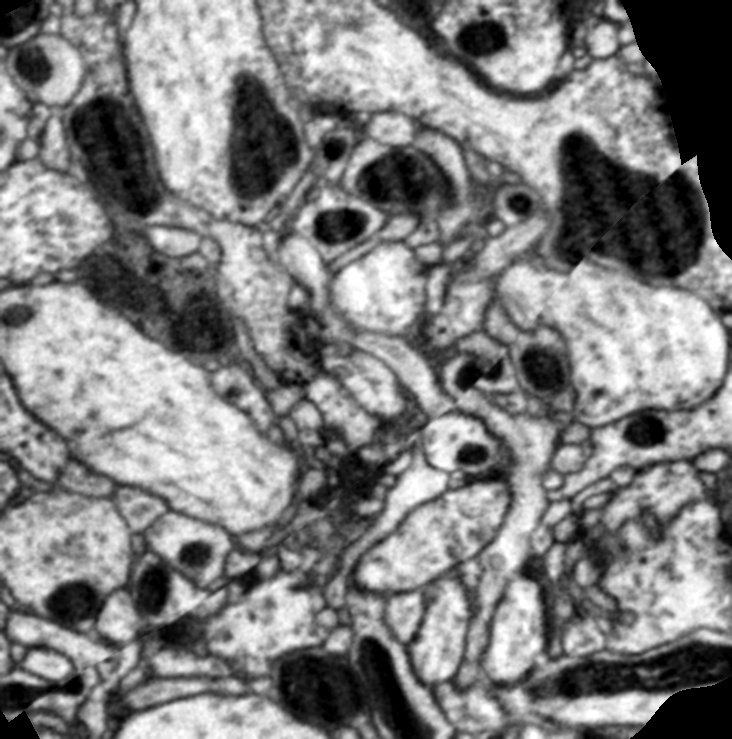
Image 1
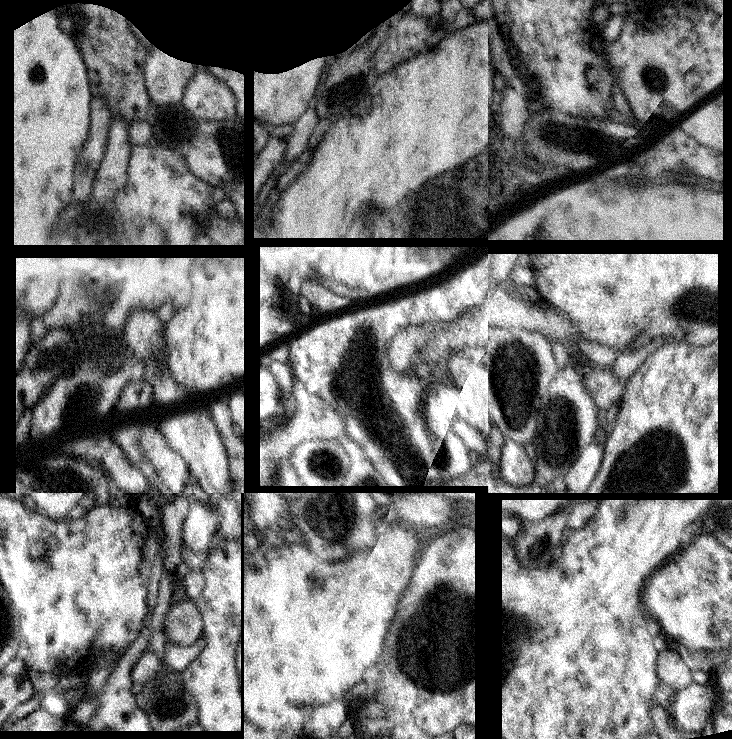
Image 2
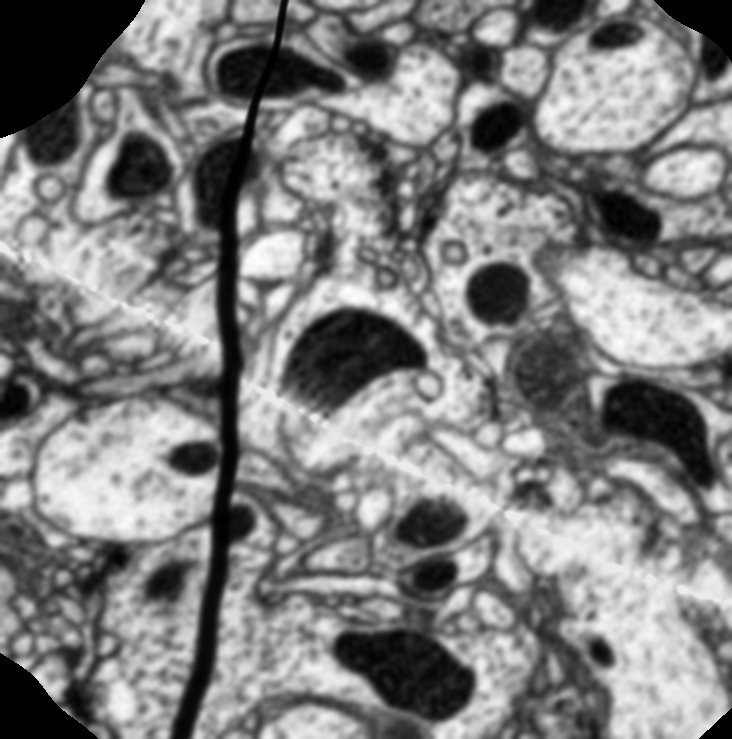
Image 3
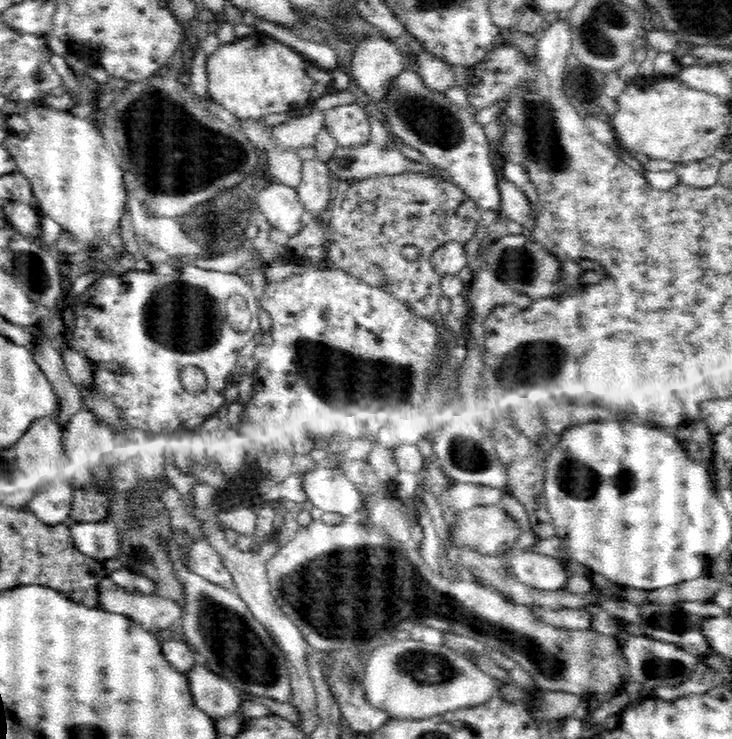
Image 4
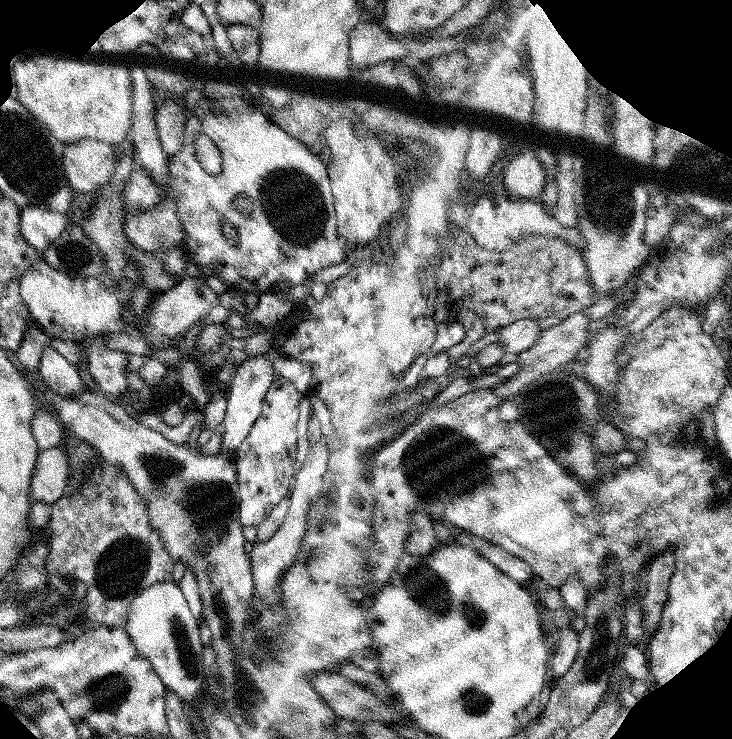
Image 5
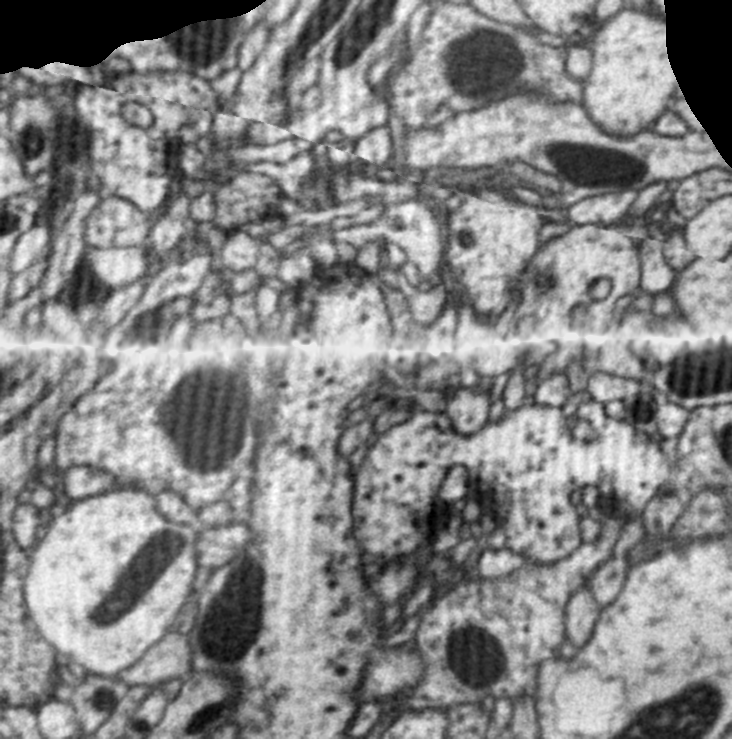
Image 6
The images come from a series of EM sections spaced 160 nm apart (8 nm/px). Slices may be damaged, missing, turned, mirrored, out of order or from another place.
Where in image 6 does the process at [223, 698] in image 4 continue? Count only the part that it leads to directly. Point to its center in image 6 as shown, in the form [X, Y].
[579, 618]

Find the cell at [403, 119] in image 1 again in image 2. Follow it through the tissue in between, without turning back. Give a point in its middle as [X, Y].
[580, 476]

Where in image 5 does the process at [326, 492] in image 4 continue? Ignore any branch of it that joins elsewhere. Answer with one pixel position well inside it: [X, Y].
[252, 382]

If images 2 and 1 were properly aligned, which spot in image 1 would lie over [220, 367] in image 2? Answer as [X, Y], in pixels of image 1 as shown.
[370, 532]

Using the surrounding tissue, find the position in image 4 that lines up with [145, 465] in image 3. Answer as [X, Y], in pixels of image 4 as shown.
[609, 494]

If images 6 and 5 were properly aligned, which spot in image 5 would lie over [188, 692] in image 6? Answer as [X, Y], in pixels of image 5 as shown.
[314, 719]

